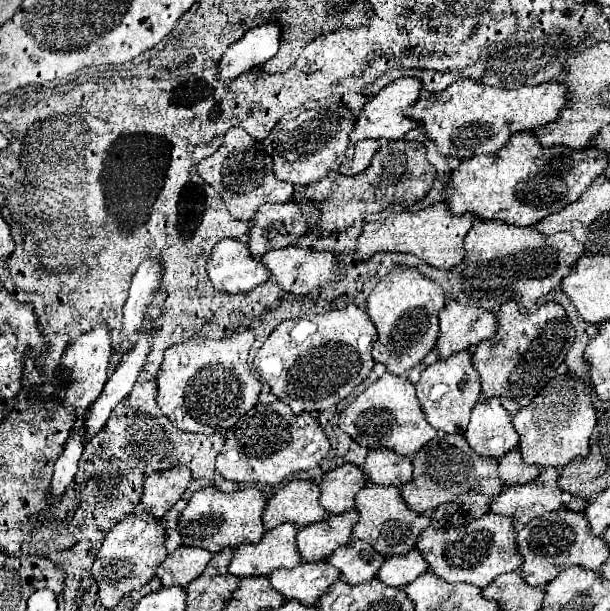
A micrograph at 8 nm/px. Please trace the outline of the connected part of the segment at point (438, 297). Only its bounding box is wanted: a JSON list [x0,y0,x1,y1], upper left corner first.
[367,267,445,375]

